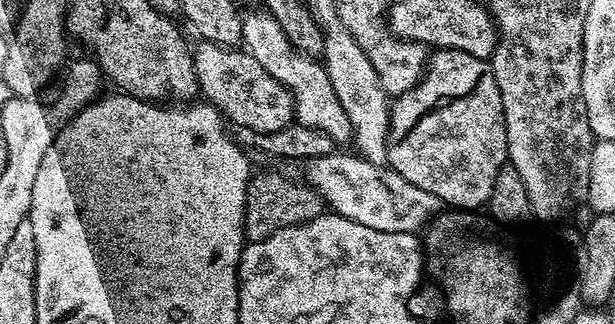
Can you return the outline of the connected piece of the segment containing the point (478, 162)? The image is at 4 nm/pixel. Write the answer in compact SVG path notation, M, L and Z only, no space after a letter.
M490 73L474 74L468 81L458 85L458 97L466 97L448 109L422 121L418 115L430 111L428 98L423 91L435 93L436 77L423 76L419 85L414 85L396 103L404 116L410 117L410 130L393 146L392 169L399 178L414 181L435 193L442 203L450 207L463 207L472 211L493 198L498 188L500 174L508 161L505 115L502 114L503 90L498 90Z

